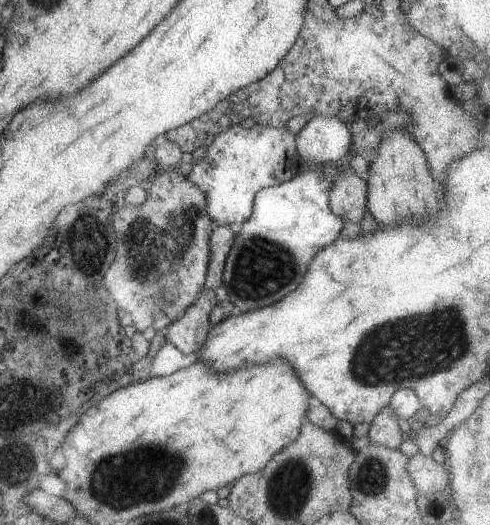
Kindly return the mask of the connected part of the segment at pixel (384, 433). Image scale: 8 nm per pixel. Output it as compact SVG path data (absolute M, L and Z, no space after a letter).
M387 405L380 409L371 420L367 436L370 443L376 443L397 450L405 440L402 422Z

